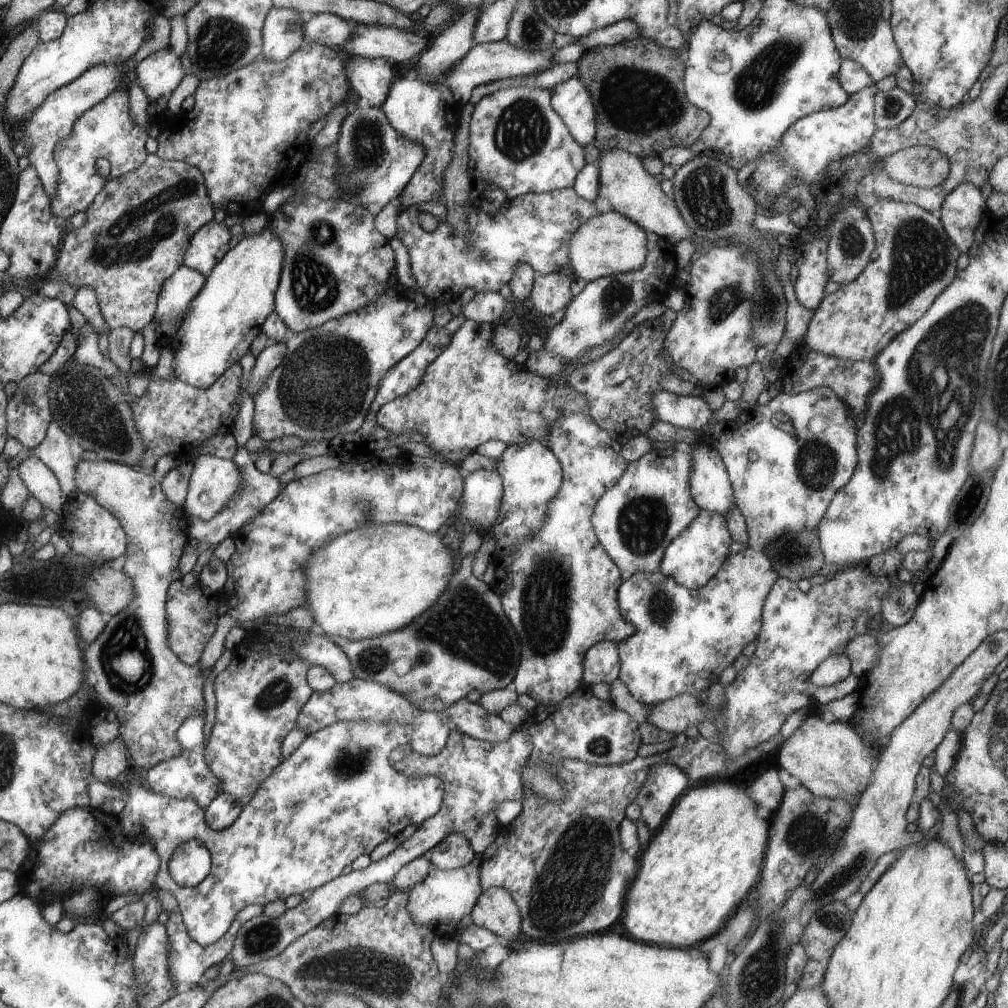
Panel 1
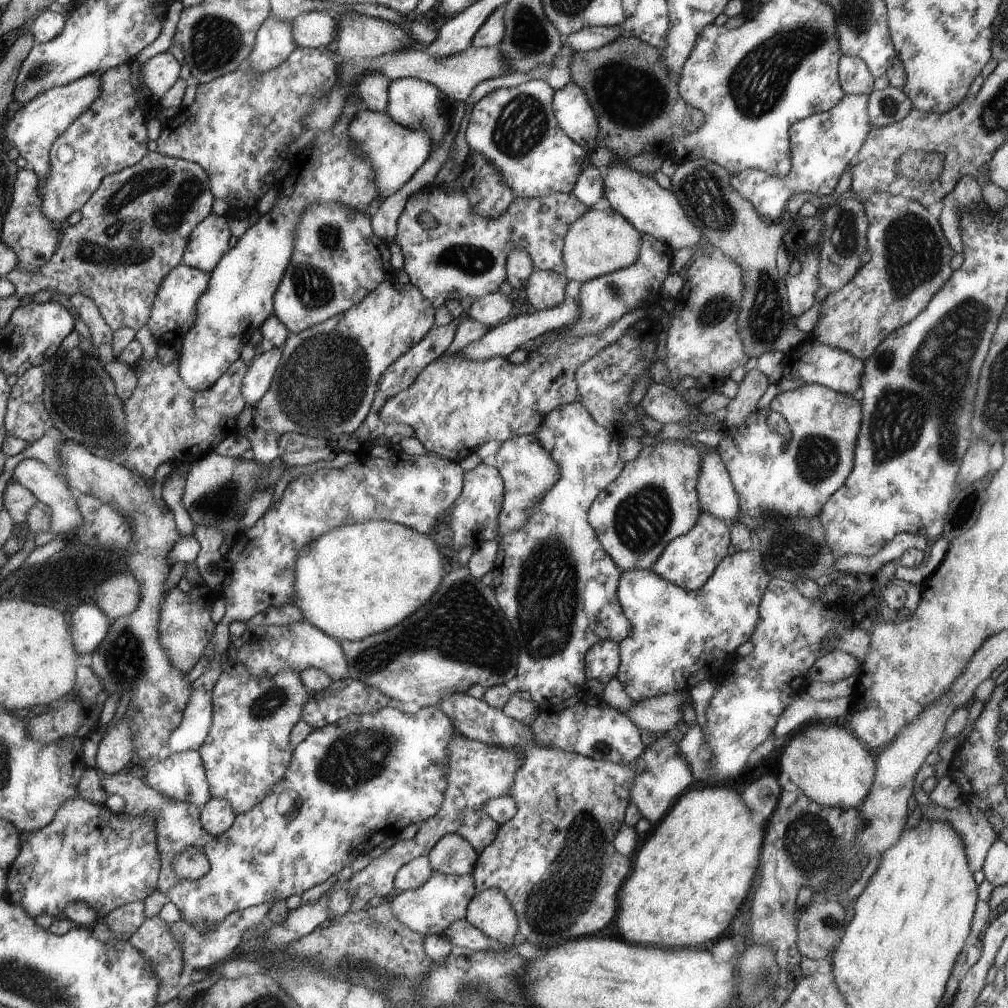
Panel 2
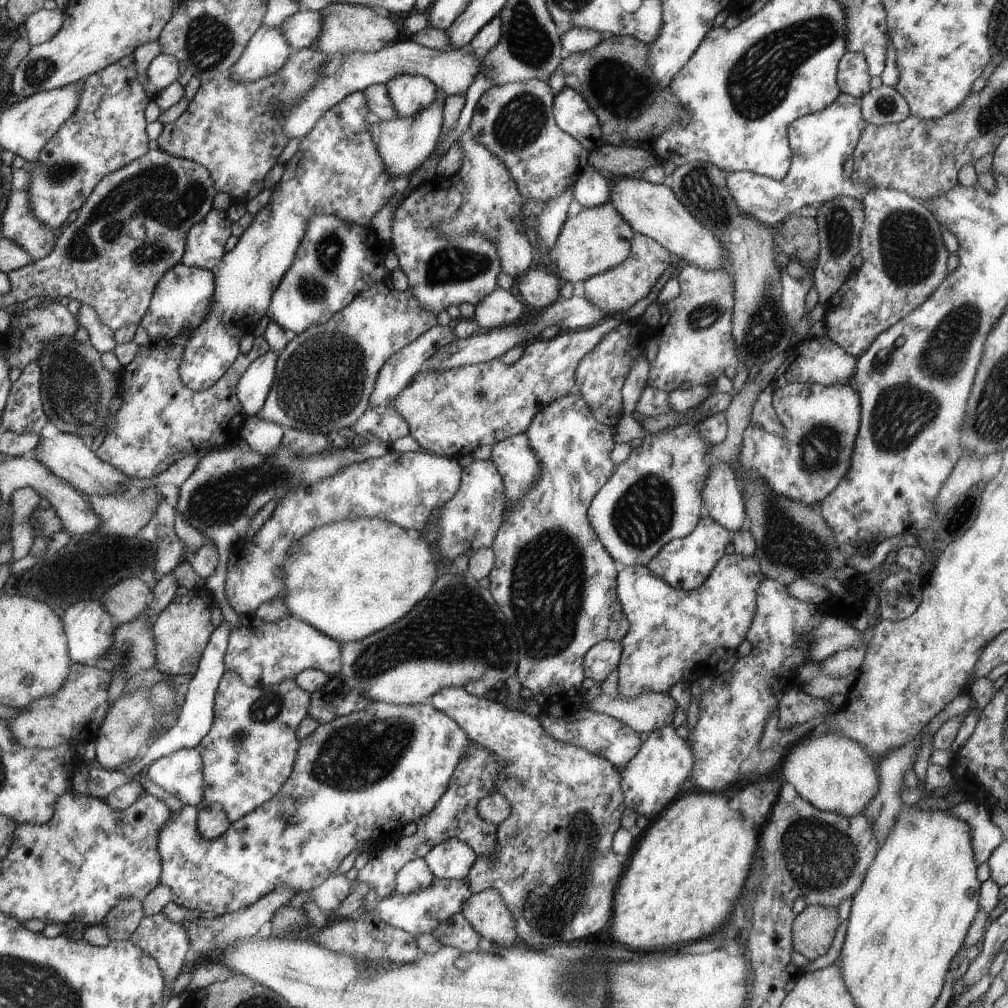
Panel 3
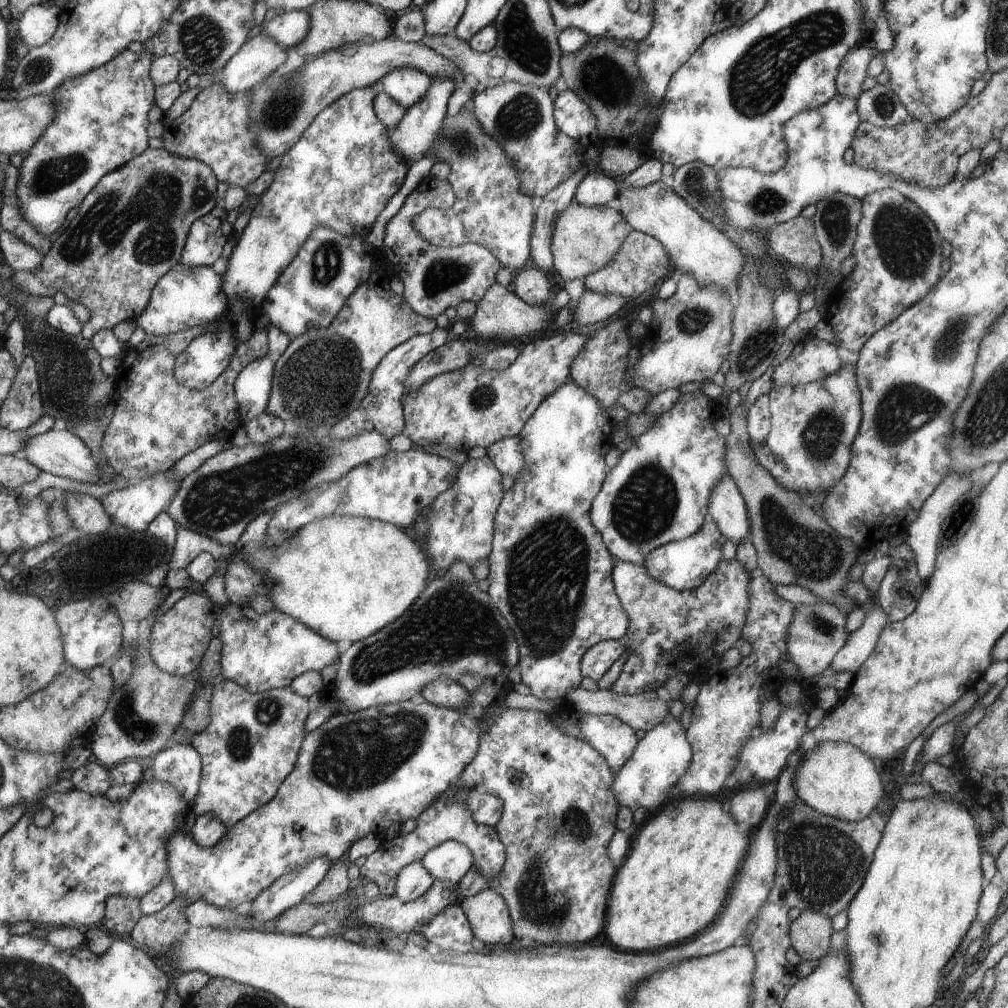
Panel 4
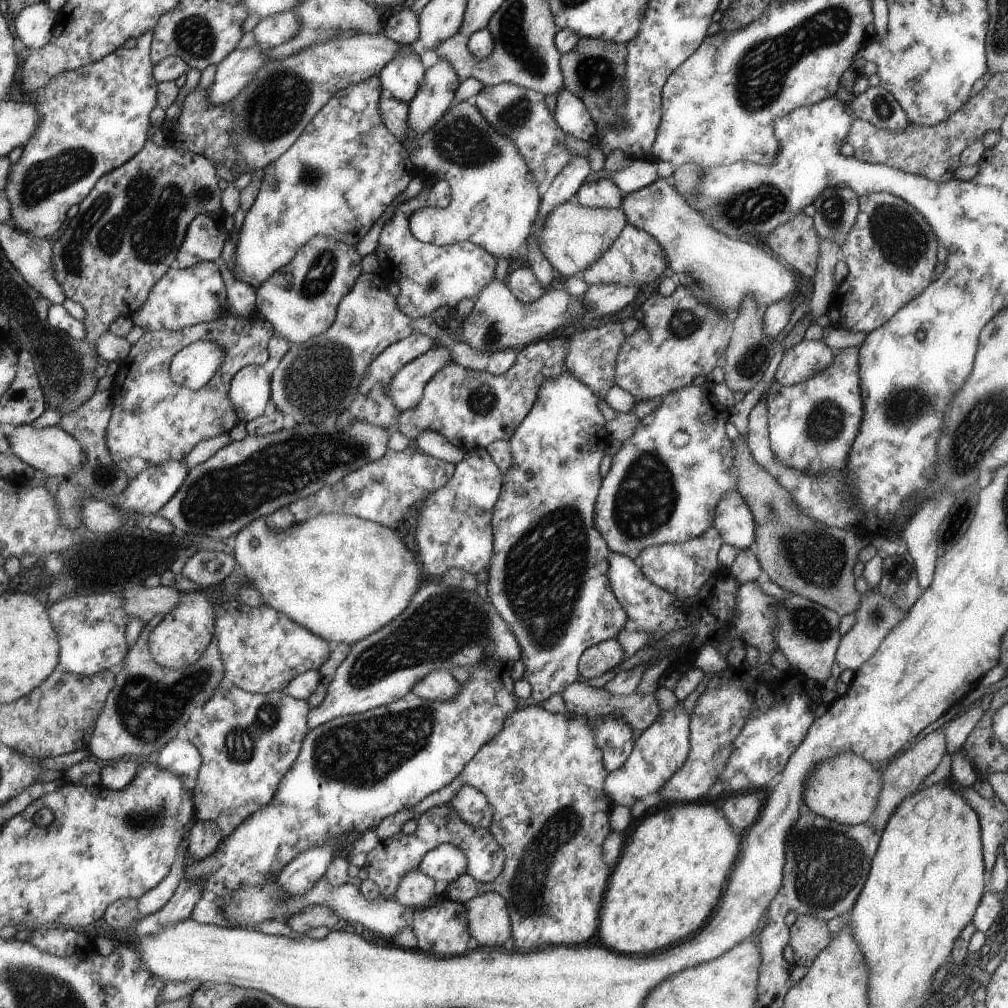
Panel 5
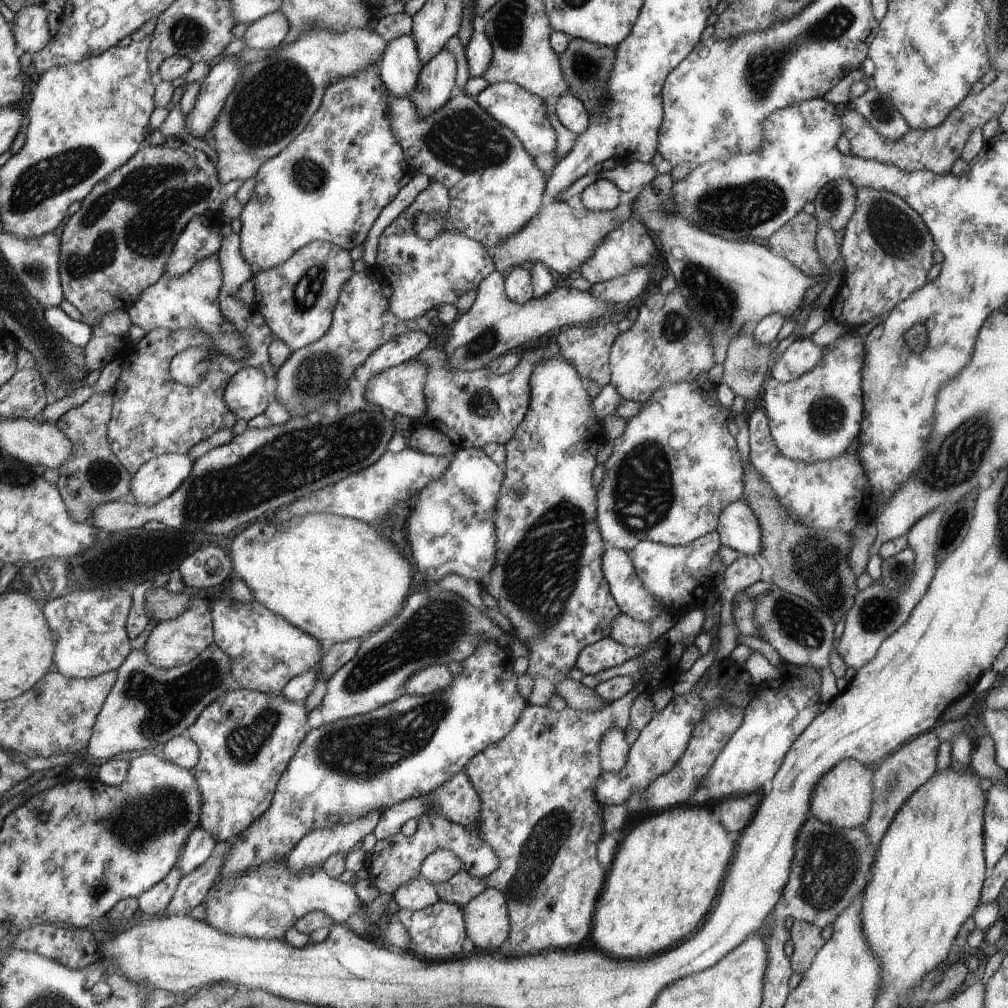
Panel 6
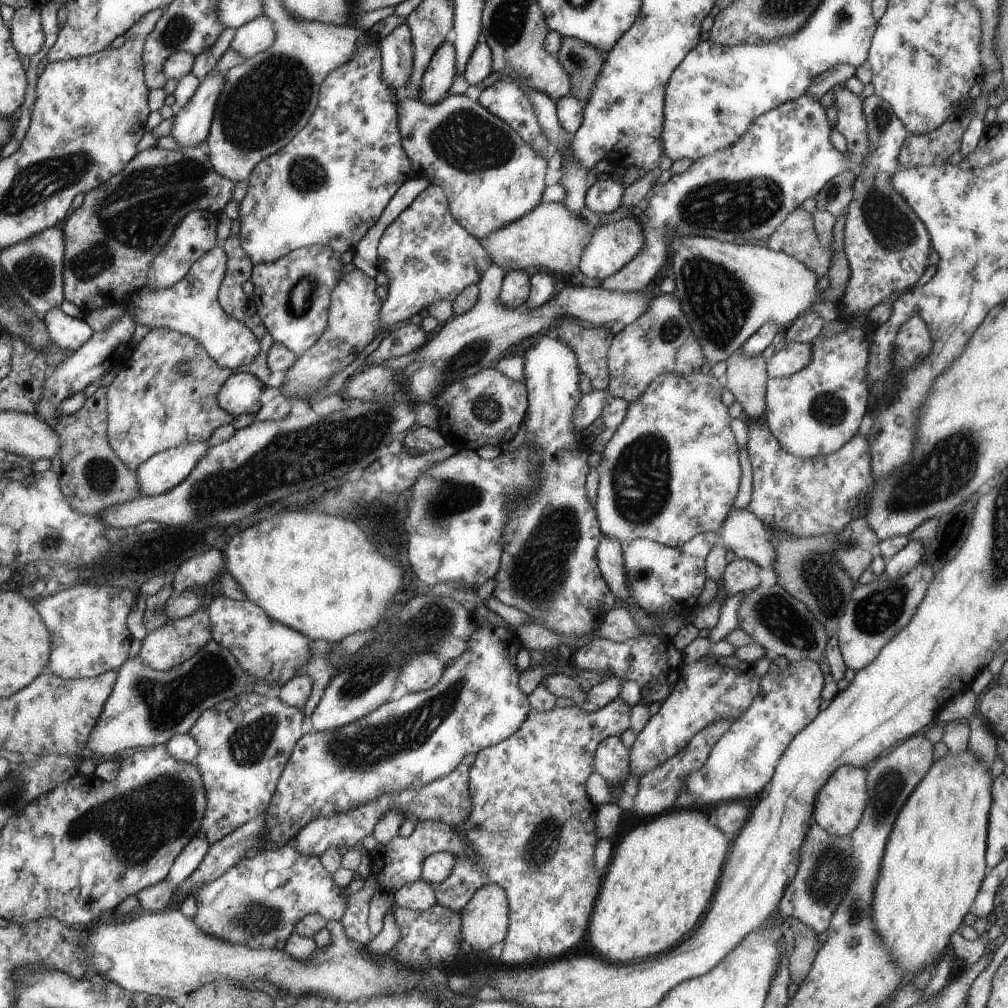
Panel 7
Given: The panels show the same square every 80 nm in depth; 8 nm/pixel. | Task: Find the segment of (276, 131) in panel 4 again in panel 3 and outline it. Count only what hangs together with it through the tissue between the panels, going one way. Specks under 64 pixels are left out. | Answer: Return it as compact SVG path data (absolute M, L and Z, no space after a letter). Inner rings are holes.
M411 38L400 39L376 53L337 54L328 60L321 69L321 80L290 111L283 113L283 131L288 138L308 134L333 107L350 94L363 91L370 85L387 83L400 75L414 75L431 80L446 97L464 95L468 87L483 68L482 56L466 45L462 49L437 51L414 42Z

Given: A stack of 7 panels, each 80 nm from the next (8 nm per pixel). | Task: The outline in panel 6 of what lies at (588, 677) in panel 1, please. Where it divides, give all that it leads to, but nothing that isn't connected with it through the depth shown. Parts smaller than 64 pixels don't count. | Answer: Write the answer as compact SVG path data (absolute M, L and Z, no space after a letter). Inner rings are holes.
M612 637L600 639L579 652L575 667L584 675L595 675L602 670L624 664L641 654L646 647L627 647Z

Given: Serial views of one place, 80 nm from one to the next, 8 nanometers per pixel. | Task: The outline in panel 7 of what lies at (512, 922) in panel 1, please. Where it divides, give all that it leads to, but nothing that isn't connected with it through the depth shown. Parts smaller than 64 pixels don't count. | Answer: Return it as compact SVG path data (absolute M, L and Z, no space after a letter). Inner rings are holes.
M495 884L484 885L463 908L463 939L476 952L497 951L506 940L507 893Z

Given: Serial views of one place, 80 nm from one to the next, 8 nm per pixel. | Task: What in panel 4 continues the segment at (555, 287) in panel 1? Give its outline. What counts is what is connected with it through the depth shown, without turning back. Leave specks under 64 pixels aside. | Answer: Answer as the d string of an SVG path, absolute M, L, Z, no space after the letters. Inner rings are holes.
M524 268L516 276L514 290L525 303L537 307L551 298L552 282L542 269Z

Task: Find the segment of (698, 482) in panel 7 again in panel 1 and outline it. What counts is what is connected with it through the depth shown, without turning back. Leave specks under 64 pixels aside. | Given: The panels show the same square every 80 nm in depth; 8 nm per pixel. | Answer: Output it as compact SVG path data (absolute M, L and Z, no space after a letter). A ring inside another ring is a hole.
M652 448L638 461L628 463L623 476L596 503L591 516L594 532L606 554L621 570L623 581L636 573L658 571L667 546L698 516L700 508L691 493L691 462L687 448L672 448L664 453Z

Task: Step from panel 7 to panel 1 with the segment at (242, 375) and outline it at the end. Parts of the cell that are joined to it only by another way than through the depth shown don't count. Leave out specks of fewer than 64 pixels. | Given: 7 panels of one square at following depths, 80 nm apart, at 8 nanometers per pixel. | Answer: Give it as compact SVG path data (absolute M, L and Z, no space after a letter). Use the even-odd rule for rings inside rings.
M278 341L272 346L266 347L255 358L254 366L251 370L251 381L249 391L254 396L272 371L276 370L287 356L287 344Z

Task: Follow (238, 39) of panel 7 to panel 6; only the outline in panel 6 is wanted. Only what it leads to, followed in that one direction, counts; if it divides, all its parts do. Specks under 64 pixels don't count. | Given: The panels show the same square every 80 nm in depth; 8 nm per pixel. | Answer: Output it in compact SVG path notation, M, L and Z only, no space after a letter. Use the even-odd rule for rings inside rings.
M276 11L248 25L242 37L246 39L249 48L273 50L282 46L288 32L290 22L287 15Z

